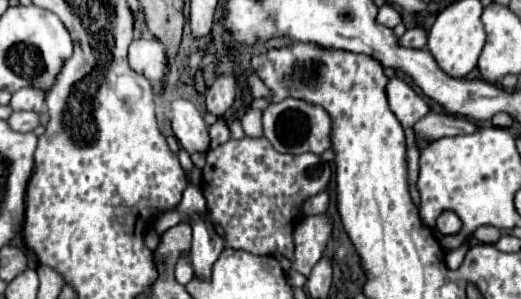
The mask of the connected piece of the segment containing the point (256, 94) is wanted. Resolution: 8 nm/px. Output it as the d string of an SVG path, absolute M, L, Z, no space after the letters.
M251 75L249 77L249 93L251 93L251 97L253 99L271 99L271 89L257 77L257 75Z

